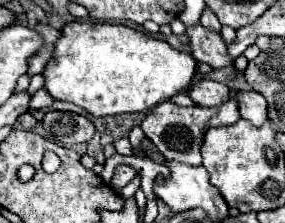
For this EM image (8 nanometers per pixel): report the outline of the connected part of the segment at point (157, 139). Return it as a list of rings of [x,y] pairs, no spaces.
[[[228,100],[218,108],[200,108],[200,106],[176,106],[172,102],[162,102],[158,104],[142,122],[142,130],[148,140],[154,142],[154,146],[164,154],[166,160],[178,160],[186,162],[190,166],[200,166],[202,156],[200,156],[200,146],[204,140],[204,134],[212,126],[222,126],[222,124],[232,124],[238,120],[238,108],[236,100]]]

